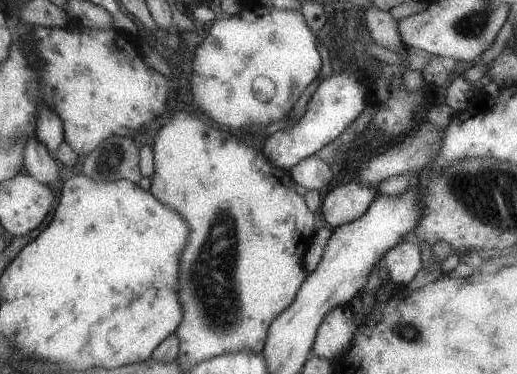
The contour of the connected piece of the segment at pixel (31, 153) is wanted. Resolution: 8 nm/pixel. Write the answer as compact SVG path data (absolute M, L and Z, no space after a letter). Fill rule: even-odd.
M34 136L28 138L24 144L23 166L28 175L36 178L38 183L50 187L58 179L58 167L56 167L54 157Z

